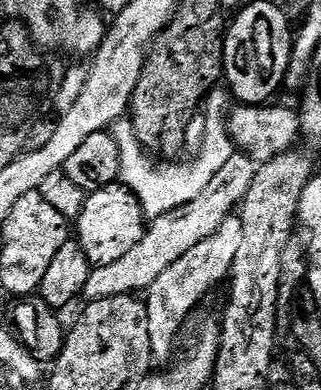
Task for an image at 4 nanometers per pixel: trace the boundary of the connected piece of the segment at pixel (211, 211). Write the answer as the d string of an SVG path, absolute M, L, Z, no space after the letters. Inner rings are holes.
M234 152L222 168L214 170L208 177L207 187L198 190L190 203L185 203L163 216L152 219L148 223L145 234L139 240L139 244L135 244L135 248L131 248L131 252L127 252L123 260L115 260L115 264L90 269L84 297L92 300L124 294L136 295L138 292L148 291L149 286L155 284L155 280L159 280L159 276L163 276L163 272L167 272L171 264L175 264L175 260L191 252L195 244L201 243L220 228L223 219L230 217L232 211L245 198L252 179L253 172L246 155Z

